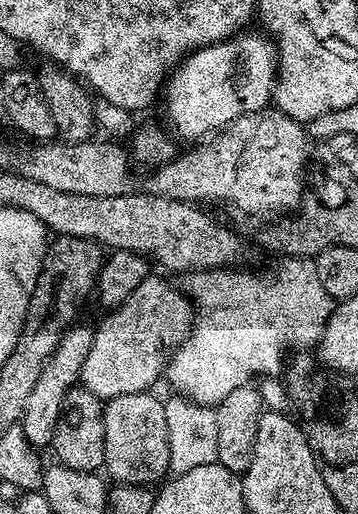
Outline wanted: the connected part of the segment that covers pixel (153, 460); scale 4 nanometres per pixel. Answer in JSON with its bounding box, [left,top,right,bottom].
[104,392,171,487]

